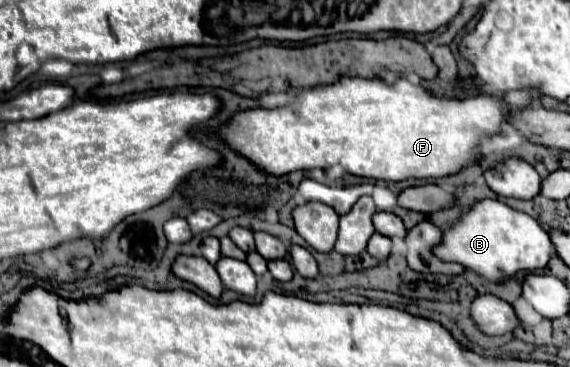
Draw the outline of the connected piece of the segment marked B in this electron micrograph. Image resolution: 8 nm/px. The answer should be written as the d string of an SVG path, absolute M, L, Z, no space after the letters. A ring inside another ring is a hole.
M482 199L454 227L444 229L444 245L436 247L436 255L444 261L462 263L466 269L476 271L486 279L502 281L502 277L512 277L516 271L546 267L552 249L550 235L534 217L516 211L498 199Z

